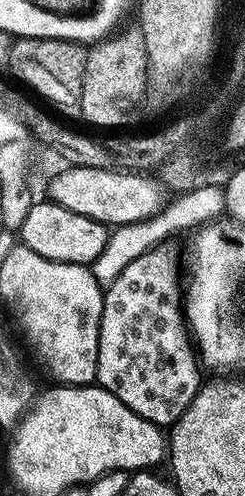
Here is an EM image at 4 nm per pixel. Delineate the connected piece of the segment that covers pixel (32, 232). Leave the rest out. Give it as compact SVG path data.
M39 200L29 208L23 226L18 229L17 234L22 245L28 246L45 260L90 267L105 249L109 230L102 222L93 220L89 216L69 212L69 208L59 206L50 200L44 202Z

